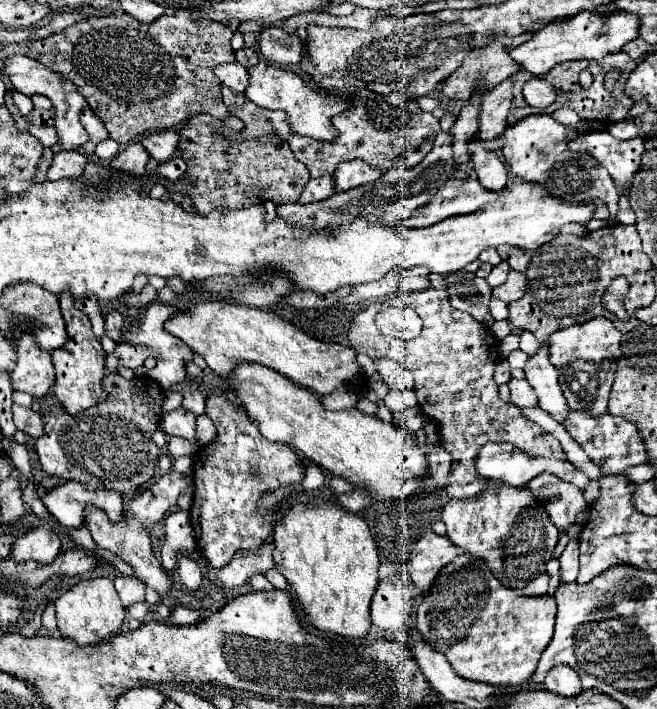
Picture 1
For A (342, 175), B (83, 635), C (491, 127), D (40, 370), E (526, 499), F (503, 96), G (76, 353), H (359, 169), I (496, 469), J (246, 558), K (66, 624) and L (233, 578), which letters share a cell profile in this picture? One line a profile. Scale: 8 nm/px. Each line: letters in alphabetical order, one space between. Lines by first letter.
A H
B K
C F
D
E
G
I
J L

